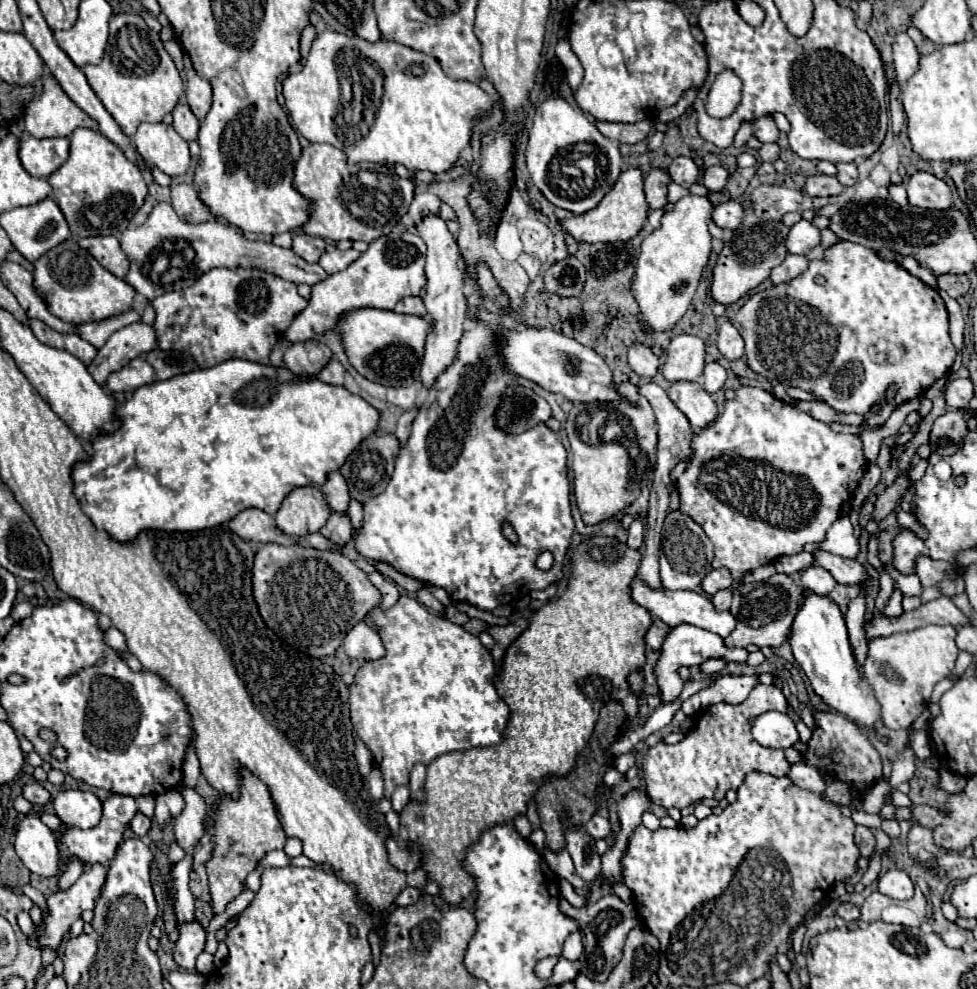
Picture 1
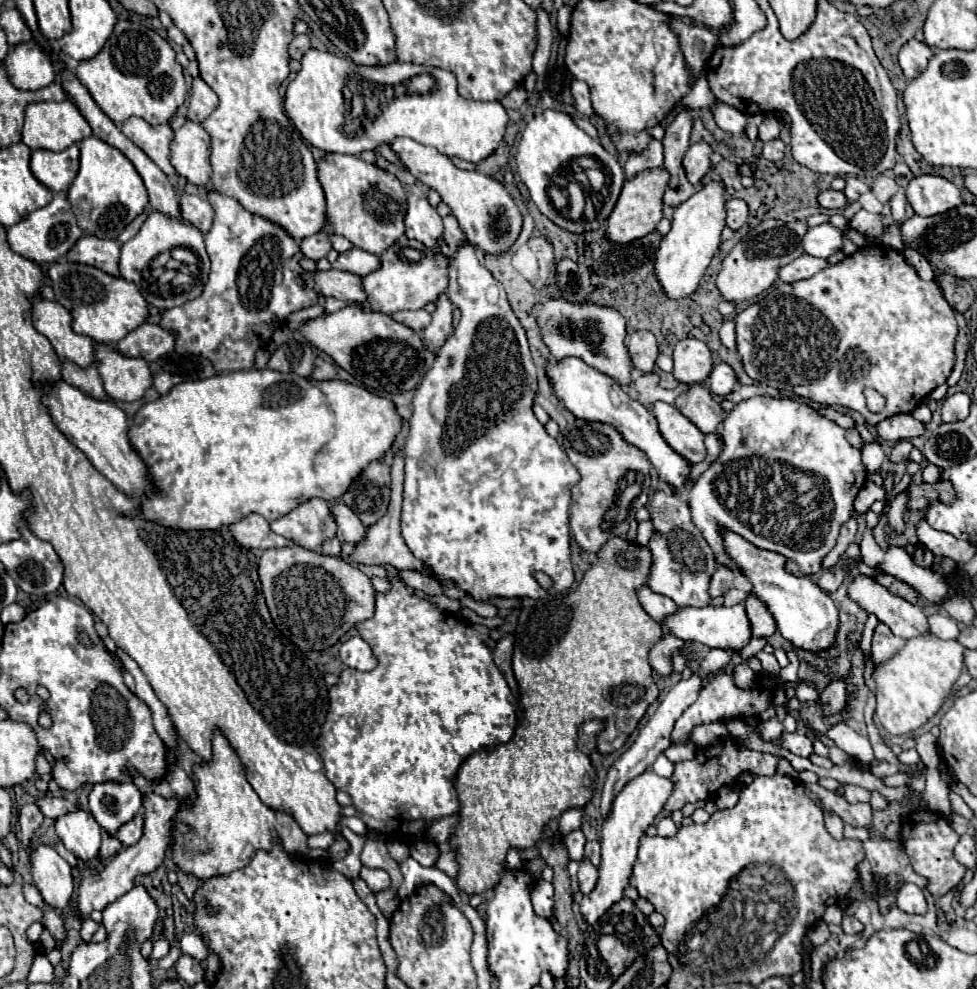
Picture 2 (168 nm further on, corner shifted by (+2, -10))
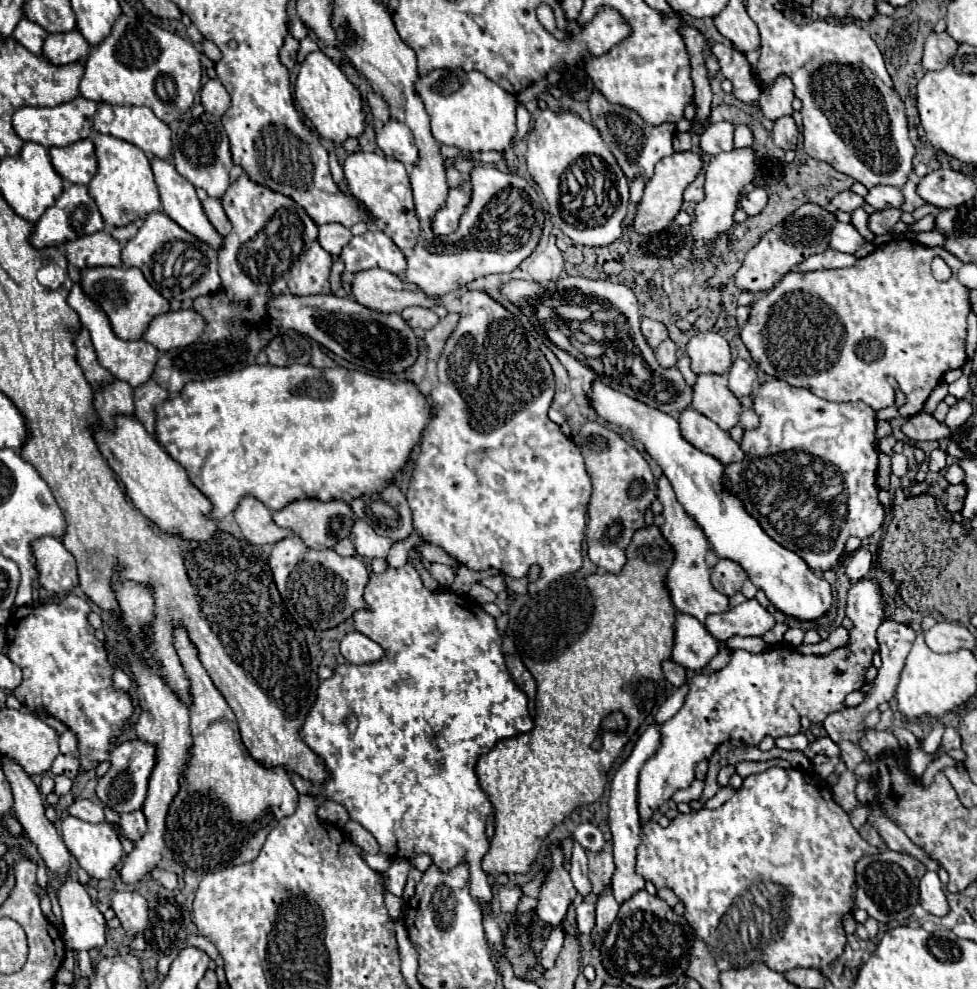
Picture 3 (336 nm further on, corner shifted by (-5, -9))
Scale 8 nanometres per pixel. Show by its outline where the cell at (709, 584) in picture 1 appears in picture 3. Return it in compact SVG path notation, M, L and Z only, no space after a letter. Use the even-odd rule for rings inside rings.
M726 558L720 560L720 562L712 568L712 572L710 572L712 586L714 586L718 592L726 594L726 596L734 596L736 592L740 592L740 588L742 588L742 584L744 584L746 578L748 578L746 570L744 570L740 564L736 564L736 562L732 562L732 560L726 560Z

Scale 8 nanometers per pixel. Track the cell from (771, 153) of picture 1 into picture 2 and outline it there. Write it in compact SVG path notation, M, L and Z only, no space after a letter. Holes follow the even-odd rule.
M773 139L771 143L765 143L763 145L763 157L777 163L783 159L783 151L785 151L785 145L781 139Z

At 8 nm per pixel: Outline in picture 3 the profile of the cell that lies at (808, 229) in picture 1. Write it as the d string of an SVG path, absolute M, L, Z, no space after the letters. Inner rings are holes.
M838 222L838 226L834 226L830 234L830 248L846 254L854 254L866 242L868 240L862 238L862 234L852 224L844 224L844 222Z

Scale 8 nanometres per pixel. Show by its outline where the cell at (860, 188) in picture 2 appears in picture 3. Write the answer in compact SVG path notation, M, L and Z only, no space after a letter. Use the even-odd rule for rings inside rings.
M876 186L876 188L870 188L866 202L876 210L900 208L904 204L904 194L900 192L900 188L894 188L894 186Z

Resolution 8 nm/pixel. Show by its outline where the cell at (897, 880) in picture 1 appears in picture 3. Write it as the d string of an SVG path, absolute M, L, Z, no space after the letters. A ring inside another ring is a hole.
M926 872L920 880L920 906L934 916L946 916L950 910L946 892L942 890L942 882L936 872Z

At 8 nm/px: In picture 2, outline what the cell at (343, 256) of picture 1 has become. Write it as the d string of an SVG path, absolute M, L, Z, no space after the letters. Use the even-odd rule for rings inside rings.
M355 247L347 253L341 253L337 257L337 261L333 263L333 269L347 271L353 275L367 275L367 273L375 271L375 267L379 267L379 257L375 257L363 249L355 249Z

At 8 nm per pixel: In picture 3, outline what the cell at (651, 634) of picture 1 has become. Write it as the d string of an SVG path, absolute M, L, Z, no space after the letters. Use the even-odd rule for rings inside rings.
M666 660L666 662L662 664L662 670L664 670L664 676L666 676L666 680L668 680L670 684L682 686L682 684L686 682L686 668L682 668L680 664L676 664L676 662L672 662L672 660Z

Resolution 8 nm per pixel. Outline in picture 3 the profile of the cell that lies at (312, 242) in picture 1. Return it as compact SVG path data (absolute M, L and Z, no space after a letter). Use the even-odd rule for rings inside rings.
M332 222L332 224L322 224L322 226L320 226L318 242L320 242L320 246L322 246L326 252L330 252L334 258L340 256L342 248L350 242L350 238L352 238L350 230L348 230L346 226L342 226L342 224Z

